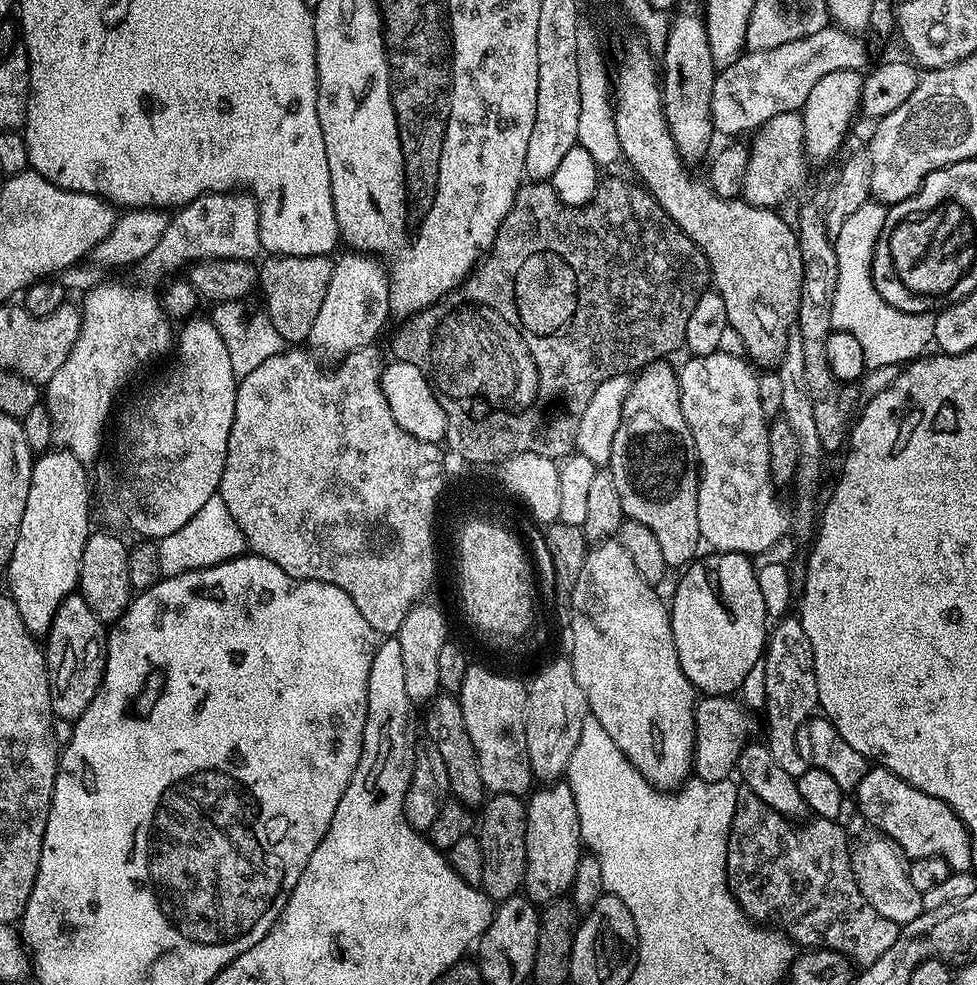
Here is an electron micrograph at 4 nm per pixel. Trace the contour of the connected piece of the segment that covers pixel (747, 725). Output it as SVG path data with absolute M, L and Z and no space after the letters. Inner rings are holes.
M704 696L696 702L696 741L692 755L695 779L718 782L729 779L737 771L744 745L749 743L752 720L748 712L727 696ZM732 772L732 773L731 773Z

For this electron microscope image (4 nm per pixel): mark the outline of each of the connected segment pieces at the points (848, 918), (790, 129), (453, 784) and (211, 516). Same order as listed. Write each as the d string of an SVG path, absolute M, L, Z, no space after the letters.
M743 786L736 789L736 805L734 806L734 818L731 822L730 834L728 835L728 866L726 869L728 888L732 892L732 897L738 902L740 909L747 914L749 920L753 922L772 922L768 920L777 920L780 923L777 924L779 931L783 932L792 941L793 945L803 946L808 950L830 948L834 952L841 952L856 966L867 966L878 962L878 958L882 958L882 954L886 954L886 950L890 950L890 946L894 946L894 942L900 936L901 925L890 922L890 918L882 918L882 914L878 914L878 910L874 910L874 906L870 906L866 902L866 898L862 898L862 890L858 890L858 882L854 878L852 859L848 849L848 834L843 823L836 820L812 818L804 822L809 822L809 824L804 824L799 828L796 825L799 823L793 822L787 816L778 814L770 806L766 806L766 802L762 802L762 798L758 798L758 794L754 794Z
M799 111L783 112L764 123L755 133L756 141L751 141L746 166L746 182L743 199L759 208L779 209L780 203L795 188L804 184L804 118Z
M437 694L433 700L427 701L427 708L428 713L422 716L422 728L428 731L427 739L438 746L438 754L442 754L449 793L465 808L479 809L486 799L486 789L478 770L478 754L474 750L474 742L470 742L470 733L466 730L466 718L462 718L459 699L452 694Z
M217 494L182 526L182 530L174 530L174 534L164 536L160 545L160 571L164 576L177 576L183 572L193 572L199 568L212 568L216 564L225 564L227 560L245 555L244 535L234 522L230 510L226 510L226 502Z

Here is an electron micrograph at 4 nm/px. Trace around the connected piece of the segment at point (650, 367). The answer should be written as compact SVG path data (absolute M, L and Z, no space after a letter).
M668 362L647 364L631 381L628 397L622 406L618 434L614 434L614 446L610 450L607 467L614 478L614 486L618 486L618 494L622 498L622 510L625 517L646 526L646 530L650 530L650 534L654 534L654 538L662 550L662 558L666 558L669 569L676 570L676 567L679 569L681 566L687 565L697 555L696 547L701 547L702 544L698 530L700 477L694 438L690 434L690 426L686 426L686 418L682 414L680 378L677 369L671 368Z

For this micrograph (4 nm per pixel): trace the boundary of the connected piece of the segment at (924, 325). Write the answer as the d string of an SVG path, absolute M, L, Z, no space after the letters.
M879 202L858 206L834 237L838 254L838 286L832 299L832 327L837 332L854 334L855 340L862 346L862 354L866 354L869 369L907 365L920 359L934 344L935 315L903 312L890 306L880 297L877 281L872 281L876 244L884 235L887 213L888 208Z

